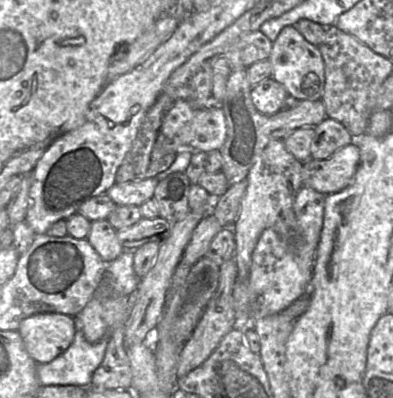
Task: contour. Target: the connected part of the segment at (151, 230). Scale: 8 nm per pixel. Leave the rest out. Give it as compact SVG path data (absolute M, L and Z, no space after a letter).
M163 217L141 218L137 223L117 230L117 237L125 250L134 251L147 242L162 243L171 233L173 223Z

